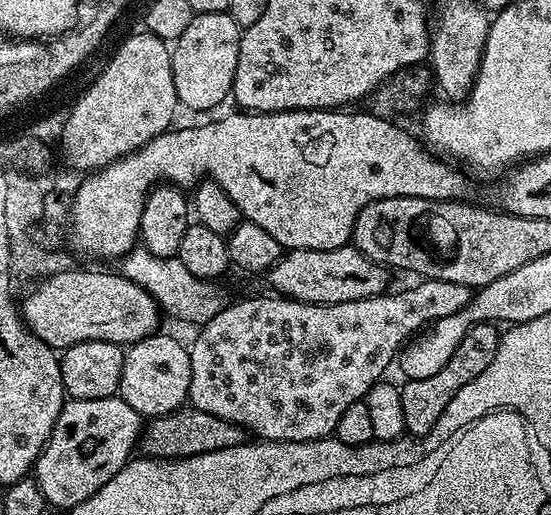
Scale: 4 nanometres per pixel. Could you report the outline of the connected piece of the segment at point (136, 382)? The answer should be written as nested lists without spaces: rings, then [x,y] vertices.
[[[155,334],[137,340],[125,349],[124,370],[120,374],[118,395],[132,410],[136,410],[143,418],[163,416],[174,412],[187,403],[190,394],[190,350],[174,336]]]

